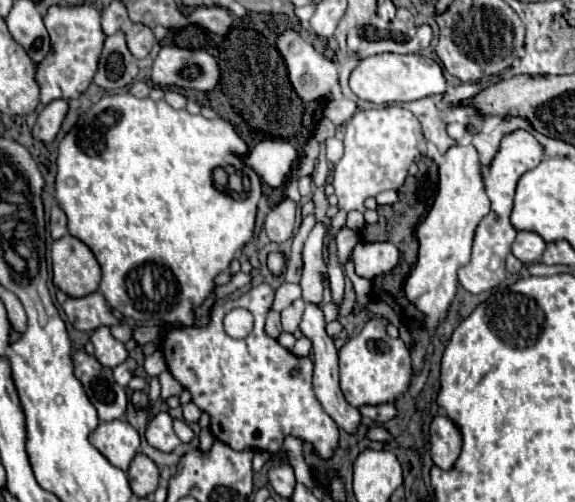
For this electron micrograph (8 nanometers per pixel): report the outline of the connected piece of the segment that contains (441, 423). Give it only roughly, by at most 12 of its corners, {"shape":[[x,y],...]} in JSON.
{"shape":[[447,417],[431,423],[431,457],[449,471],[461,451],[461,431]]}

